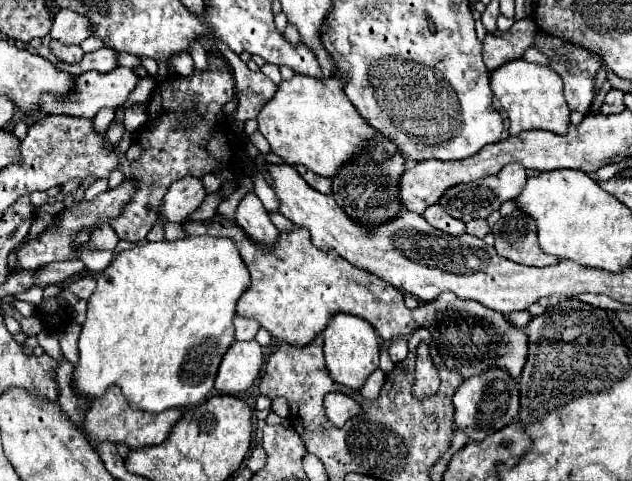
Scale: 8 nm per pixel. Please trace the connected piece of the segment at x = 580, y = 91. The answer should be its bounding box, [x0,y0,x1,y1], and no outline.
[539,32,601,114]

